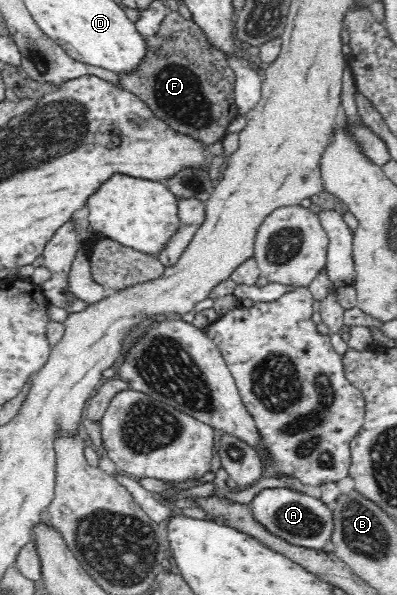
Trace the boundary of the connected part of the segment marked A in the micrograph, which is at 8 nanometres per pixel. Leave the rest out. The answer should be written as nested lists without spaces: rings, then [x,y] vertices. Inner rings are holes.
[[[273,487],[259,491],[250,504],[252,519],[258,521],[271,535],[307,549],[323,550],[332,537],[332,511],[317,498],[295,493],[287,487]]]

